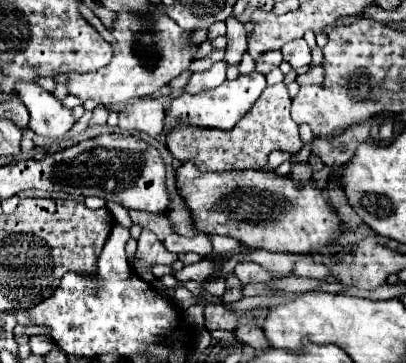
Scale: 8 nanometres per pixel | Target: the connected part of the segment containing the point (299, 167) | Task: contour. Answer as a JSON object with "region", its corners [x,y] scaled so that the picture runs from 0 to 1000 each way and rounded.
{"region":[[[734,444],[724,449],[724,499],[729,504],[749,504],[768,488],[768,460],[759,444]]]}

